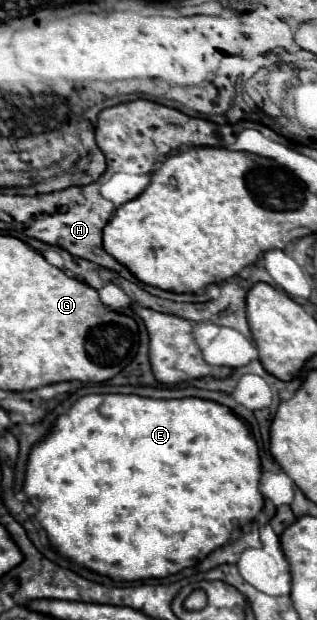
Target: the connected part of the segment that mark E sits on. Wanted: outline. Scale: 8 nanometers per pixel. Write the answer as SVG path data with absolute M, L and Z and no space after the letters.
M85 395L73 403L67 415L61 415L47 439L37 443L31 449L27 463L27 477L23 491L29 501L39 509L35 515L41 527L47 531L51 545L71 557L73 561L85 565L91 571L119 579L119 581L137 581L137 579L161 579L173 573L179 573L185 567L205 559L215 549L223 547L235 529L241 529L245 523L251 523L265 507L265 499L259 491L263 477L259 449L251 437L247 425L229 409L205 399L149 399L139 395Z

